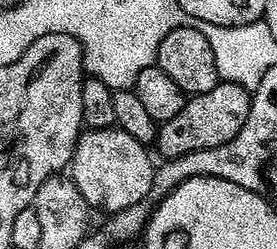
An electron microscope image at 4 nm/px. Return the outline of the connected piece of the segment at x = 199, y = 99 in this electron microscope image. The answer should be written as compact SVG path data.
M221 80L209 88L209 92L190 95L181 112L158 127L154 145L159 146L164 159L201 152L201 148L217 148L217 144L225 144L241 132L241 124L245 124L250 107L251 94L243 86Z

